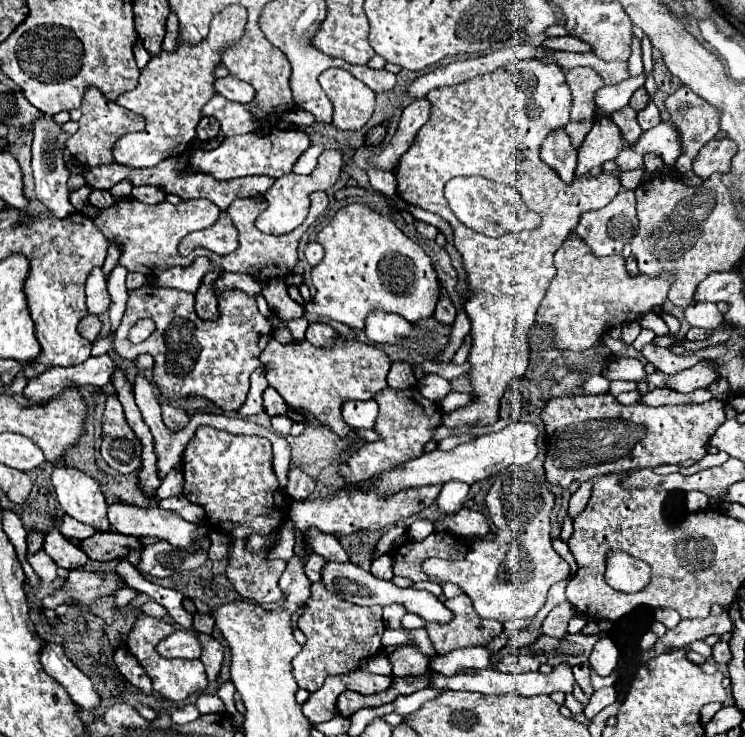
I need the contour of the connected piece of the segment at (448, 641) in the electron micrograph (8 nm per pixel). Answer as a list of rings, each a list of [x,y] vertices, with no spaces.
[[[466,594],[446,600],[444,606],[454,614],[454,618],[446,624],[434,624],[434,622],[426,624],[426,632],[434,644],[436,654],[440,656],[456,648],[468,648],[468,646],[486,648],[504,628],[500,622],[478,618]]]

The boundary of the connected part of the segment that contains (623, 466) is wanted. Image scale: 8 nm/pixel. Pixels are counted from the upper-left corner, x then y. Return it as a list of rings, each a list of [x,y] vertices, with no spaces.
[[[610,392],[596,396],[570,396],[552,398],[540,414],[546,428],[546,460],[544,470],[552,486],[570,488],[572,482],[588,482],[606,474],[624,474],[638,468],[654,468],[660,464],[680,464],[688,458],[700,460],[706,456],[706,442],[726,420],[724,402],[712,398],[704,404],[678,404],[678,406],[622,406]]]

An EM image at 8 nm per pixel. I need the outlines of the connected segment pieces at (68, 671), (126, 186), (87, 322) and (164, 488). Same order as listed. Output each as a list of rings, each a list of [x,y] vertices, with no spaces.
[[[46,642],[40,652],[40,664],[44,666],[46,674],[66,688],[78,706],[96,708],[100,704],[100,696],[94,692],[92,680],[66,656],[62,644]]]
[[[124,180],[113,186],[109,191],[112,194],[114,200],[118,201],[130,197],[133,187],[134,185],[130,181]]]
[[[86,316],[86,318],[82,318],[82,322],[78,324],[78,332],[82,334],[82,338],[86,338],[86,340],[96,340],[96,336],[100,334],[100,328],[102,328],[102,324],[100,324],[100,318],[98,316]]]
[[[172,470],[172,472],[162,480],[160,488],[156,490],[156,496],[158,496],[160,500],[164,500],[164,498],[170,498],[170,496],[174,496],[174,494],[182,494],[182,486],[184,486],[182,474],[176,472],[176,470]]]

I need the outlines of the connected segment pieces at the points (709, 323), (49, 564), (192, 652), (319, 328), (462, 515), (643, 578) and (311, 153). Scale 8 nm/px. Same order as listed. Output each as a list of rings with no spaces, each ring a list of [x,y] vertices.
[[[692,302],[684,311],[684,320],[690,326],[714,330],[724,322],[722,312],[718,312],[716,304],[706,304],[706,302]]]
[[[43,549],[36,554],[27,552],[26,557],[32,568],[34,568],[34,571],[43,581],[51,583],[57,578],[56,571],[58,566]]]
[[[176,630],[168,638],[164,638],[156,646],[158,654],[164,658],[198,658],[200,656],[200,644],[192,632]]]
[[[316,322],[316,324],[310,324],[310,326],[308,326],[308,330],[306,330],[306,340],[308,340],[310,344],[318,346],[318,348],[330,348],[332,344],[336,344],[338,334],[336,334],[336,330],[334,330],[332,326]]]
[[[462,508],[456,516],[436,520],[434,526],[436,526],[436,530],[458,534],[458,536],[486,536],[486,534],[490,534],[488,520],[480,512],[468,510],[468,508]]]
[[[612,552],[606,560],[606,582],[620,592],[638,592],[650,582],[650,568],[630,554]]]
[[[310,146],[294,164],[294,172],[296,174],[310,174],[316,168],[316,160],[322,154],[322,146]]]

